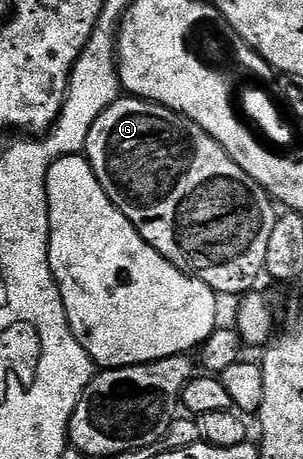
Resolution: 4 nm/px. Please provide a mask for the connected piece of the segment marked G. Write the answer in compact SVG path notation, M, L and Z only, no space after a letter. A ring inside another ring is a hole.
M119 97L91 125L83 154L107 197L168 263L203 281L221 297L244 296L256 284L253 282L257 274L262 274L267 257L267 237L271 237L275 218L274 200L186 115L147 99Z

